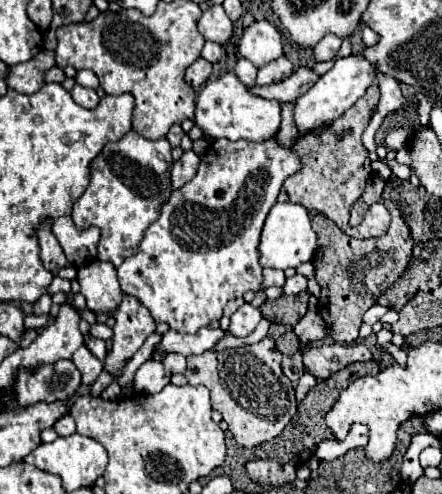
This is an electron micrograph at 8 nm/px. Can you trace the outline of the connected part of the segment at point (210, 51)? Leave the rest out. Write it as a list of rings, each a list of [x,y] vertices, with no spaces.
[[[206,42],[204,48],[202,48],[202,58],[208,60],[210,64],[216,64],[220,58],[224,56],[224,50],[220,44],[214,44],[214,42]]]

